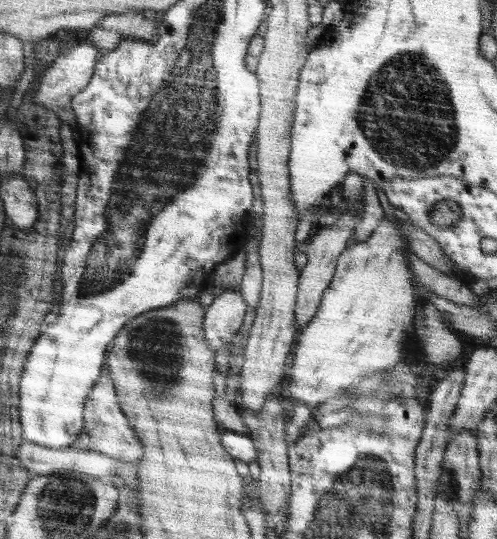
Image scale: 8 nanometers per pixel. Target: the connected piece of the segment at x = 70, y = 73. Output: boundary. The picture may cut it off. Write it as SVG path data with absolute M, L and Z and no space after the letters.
M77 42L63 49L35 86L32 101L36 105L42 105L43 108L53 111L62 124L67 124L72 130L76 128L76 114L73 112L71 99L87 87L93 77L96 62L101 58L102 53L90 42Z

